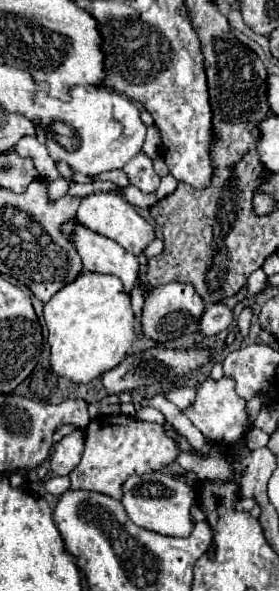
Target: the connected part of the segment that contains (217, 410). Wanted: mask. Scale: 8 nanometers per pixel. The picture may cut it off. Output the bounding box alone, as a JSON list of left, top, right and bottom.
[184,377,248,447]

